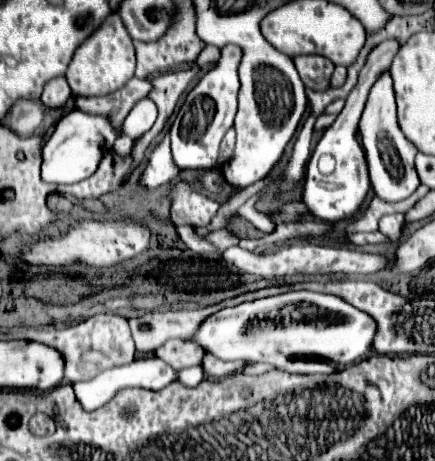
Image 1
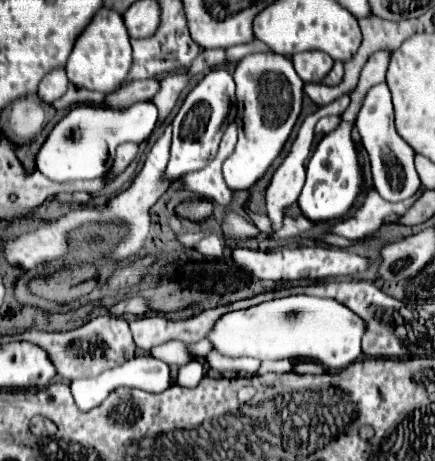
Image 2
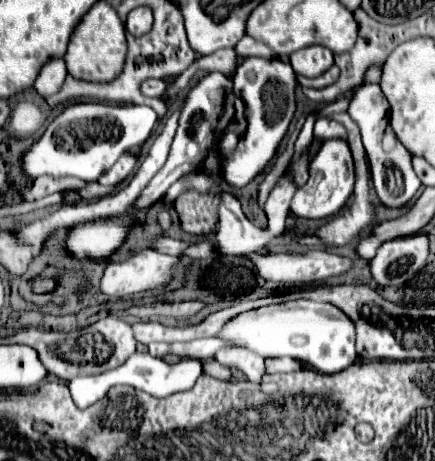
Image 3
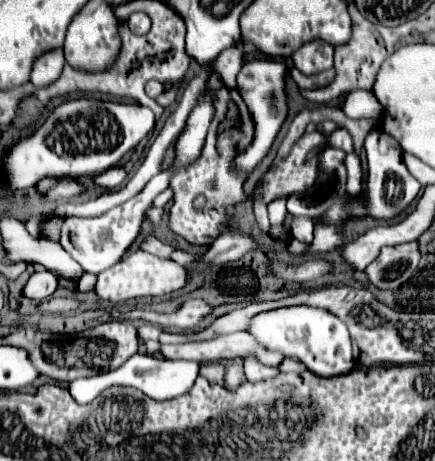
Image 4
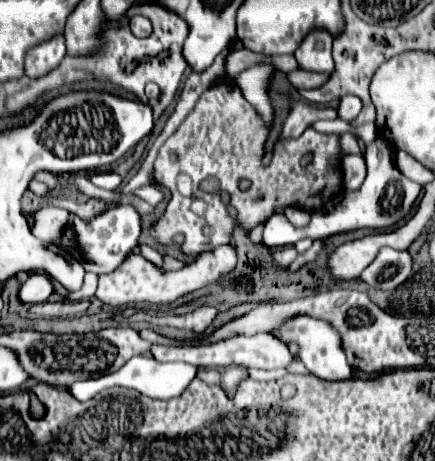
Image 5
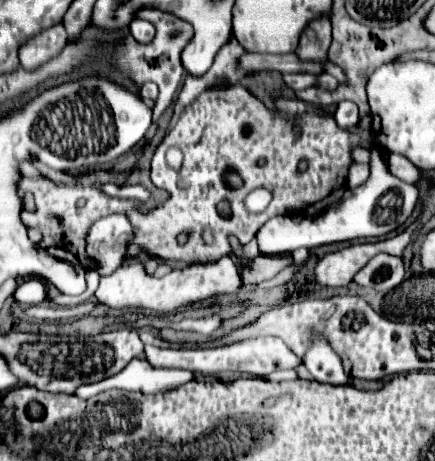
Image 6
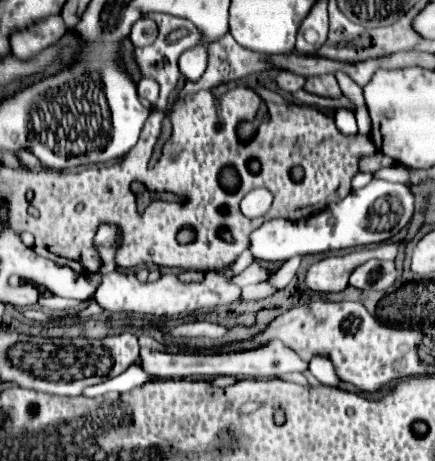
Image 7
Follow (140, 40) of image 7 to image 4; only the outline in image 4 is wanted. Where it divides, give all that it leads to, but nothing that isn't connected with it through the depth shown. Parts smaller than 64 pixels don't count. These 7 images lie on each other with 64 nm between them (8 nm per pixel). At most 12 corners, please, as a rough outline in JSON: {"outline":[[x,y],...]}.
{"outline":[[142,12],[128,18],[134,34],[142,36],[150,28],[150,18]]}

